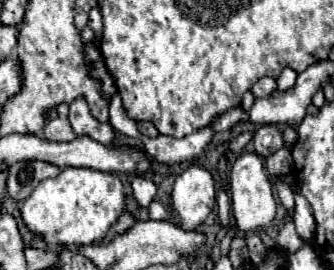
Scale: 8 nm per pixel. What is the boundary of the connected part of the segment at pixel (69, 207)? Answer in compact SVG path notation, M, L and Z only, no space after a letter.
M63 168L59 176L45 178L23 202L21 216L33 234L41 232L49 246L101 242L125 210L125 188L115 174L93 168Z

